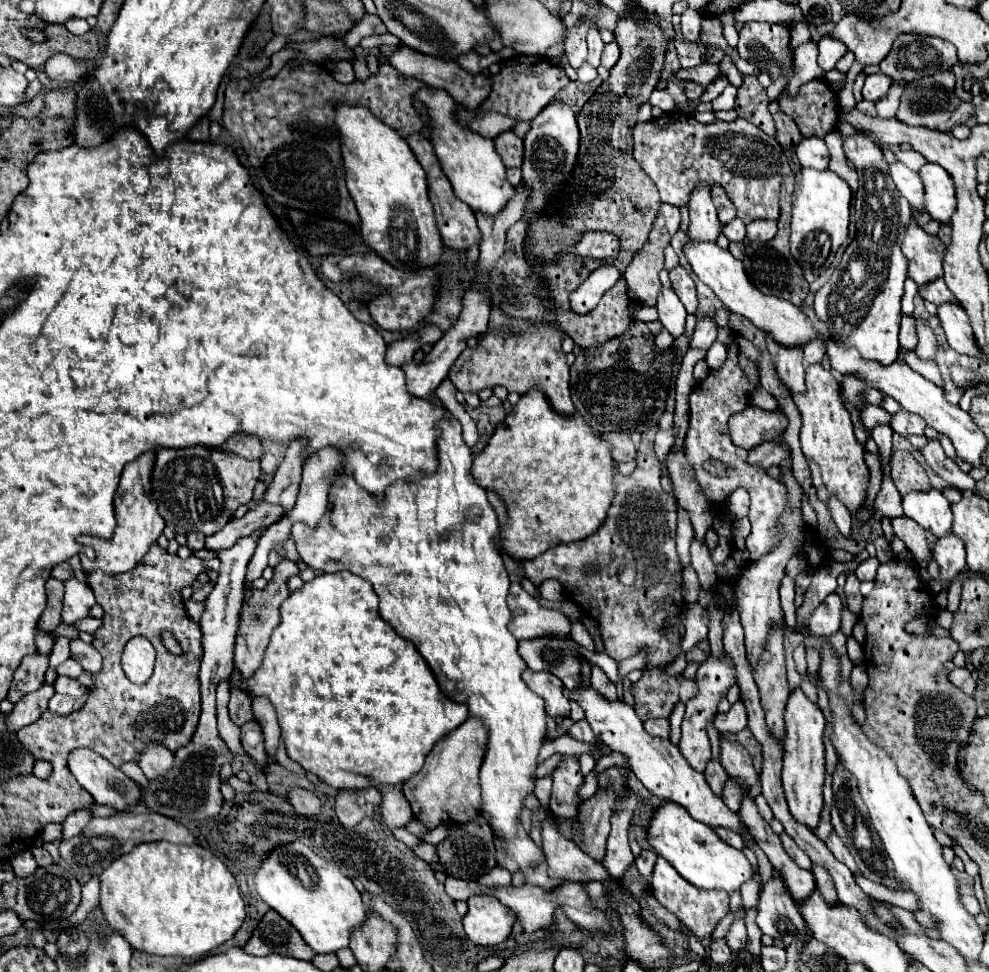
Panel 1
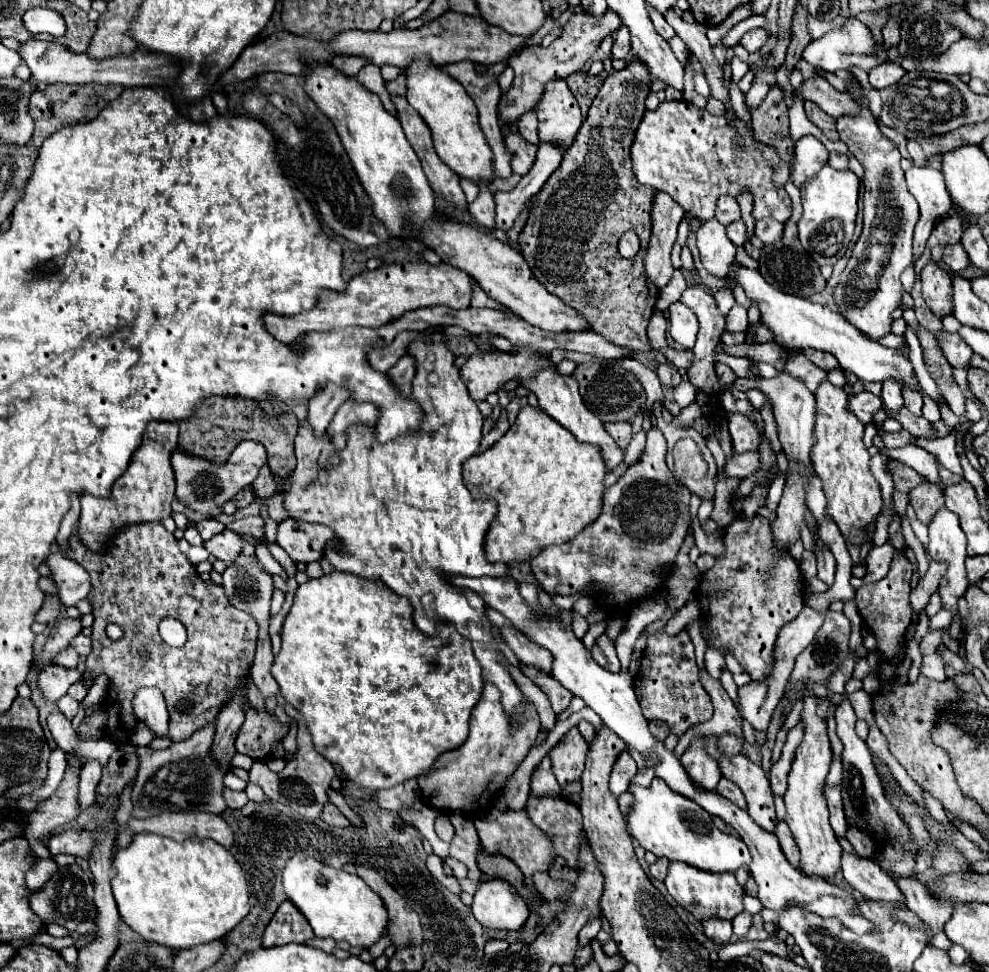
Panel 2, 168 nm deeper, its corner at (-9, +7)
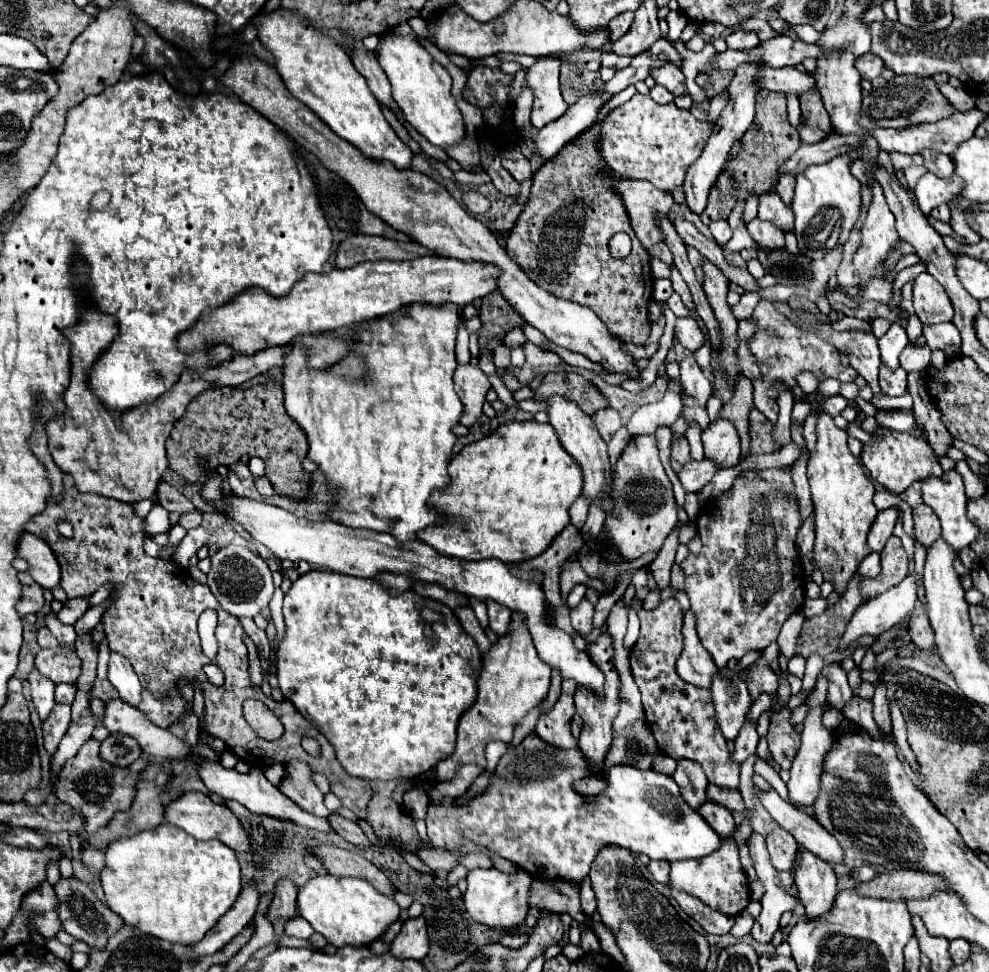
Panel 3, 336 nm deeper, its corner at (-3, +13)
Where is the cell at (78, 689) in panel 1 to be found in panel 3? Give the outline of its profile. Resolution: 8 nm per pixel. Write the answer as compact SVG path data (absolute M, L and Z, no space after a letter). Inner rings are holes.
M57 685L55 687L55 703L67 703L71 705L75 699L75 687L73 685Z

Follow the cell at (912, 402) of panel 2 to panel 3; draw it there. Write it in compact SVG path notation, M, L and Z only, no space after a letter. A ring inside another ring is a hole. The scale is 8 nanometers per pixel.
M879 367L879 385L881 385L881 391L885 395L893 395L893 397L899 397L907 391L907 373L905 369L897 367L895 371L891 371L889 367Z

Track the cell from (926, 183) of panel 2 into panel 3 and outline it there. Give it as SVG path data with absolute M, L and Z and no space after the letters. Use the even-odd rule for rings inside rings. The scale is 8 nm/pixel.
M925 173L915 187L915 197L921 213L929 217L931 211L941 203L949 203L951 199L959 197L959 187L963 187L963 183L959 183L957 175L953 175L951 179L939 179L937 175Z

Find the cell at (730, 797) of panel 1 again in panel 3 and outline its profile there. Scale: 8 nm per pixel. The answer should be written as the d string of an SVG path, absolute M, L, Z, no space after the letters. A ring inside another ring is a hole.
M709 785L707 787L707 799L713 803L719 803L727 809L745 809L743 805L743 797L739 793L739 789L729 789L729 787L717 787L717 785Z

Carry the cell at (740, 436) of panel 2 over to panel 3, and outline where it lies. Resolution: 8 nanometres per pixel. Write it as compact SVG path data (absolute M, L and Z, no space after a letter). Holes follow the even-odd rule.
M727 419L713 421L701 435L705 457L719 463L719 469L735 467L741 461L739 435Z

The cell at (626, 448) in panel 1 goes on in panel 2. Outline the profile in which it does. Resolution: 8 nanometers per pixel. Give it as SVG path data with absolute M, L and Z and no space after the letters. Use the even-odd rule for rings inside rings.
M607 423L605 429L621 449L625 449L633 439L633 431L631 431L629 423Z

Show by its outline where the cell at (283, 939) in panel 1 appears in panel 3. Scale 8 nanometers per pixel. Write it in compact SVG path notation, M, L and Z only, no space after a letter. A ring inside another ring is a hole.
M279 879L275 887L275 897L273 903L267 911L267 919L273 923L281 917L293 919L297 913L297 887L291 879Z

